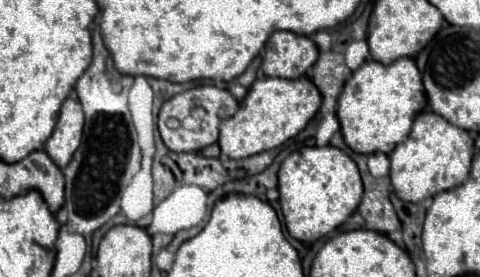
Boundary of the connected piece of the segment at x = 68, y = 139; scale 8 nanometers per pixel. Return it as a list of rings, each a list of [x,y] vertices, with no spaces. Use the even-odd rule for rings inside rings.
[[[67,99],[61,107],[61,115],[55,125],[55,131],[45,143],[47,155],[53,159],[53,163],[59,169],[65,169],[73,153],[77,151],[83,137],[84,125],[85,117],[81,103]]]

